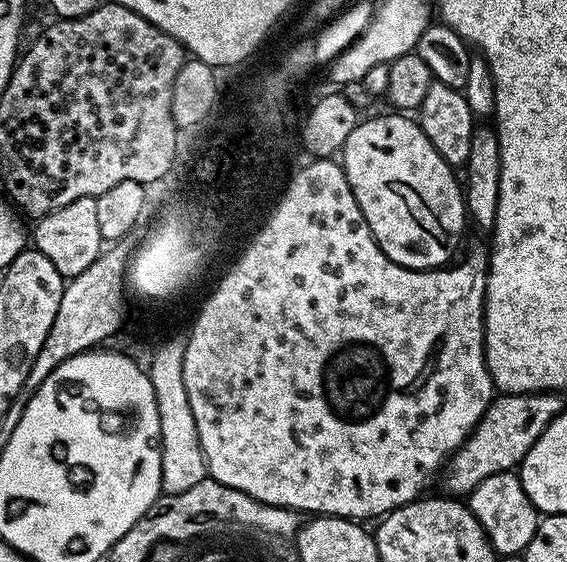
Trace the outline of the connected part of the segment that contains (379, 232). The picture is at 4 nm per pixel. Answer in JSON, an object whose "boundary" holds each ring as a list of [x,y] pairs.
{"boundary":[[[392,114],[396,116],[372,116],[369,120],[361,119],[357,123],[356,129],[350,134],[350,138],[346,138],[342,149],[342,167],[346,178],[350,182],[350,190],[354,190],[354,198],[358,202],[358,206],[362,210],[362,214],[366,218],[366,226],[370,226],[373,238],[378,242],[378,246],[386,254],[386,258],[390,258],[398,266],[403,268],[419,268],[421,270],[431,270],[434,268],[443,268],[453,259],[452,255],[456,252],[456,247],[460,244],[460,239],[464,236],[464,224],[466,225],[466,205],[464,202],[464,194],[462,191],[461,181],[454,173],[453,165],[448,164],[442,158],[442,154],[438,154],[438,150],[434,150],[434,146],[430,146],[430,138],[426,138],[426,134],[420,128],[419,123],[415,119],[409,118],[404,114]]]}

